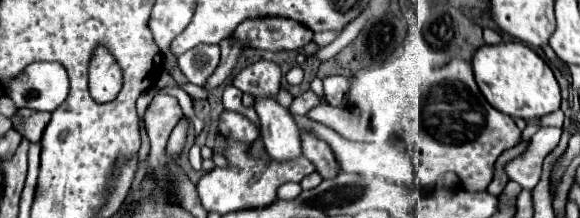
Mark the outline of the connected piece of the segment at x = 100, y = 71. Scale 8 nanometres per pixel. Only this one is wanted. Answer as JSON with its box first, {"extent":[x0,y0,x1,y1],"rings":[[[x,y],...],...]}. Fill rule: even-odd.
{"extent":[88,48,123,102],"rings":[[[98,48],[90,60],[88,86],[96,102],[112,102],[123,84],[122,71],[114,56],[104,48]],[[114,68],[114,70],[110,70]]]}

